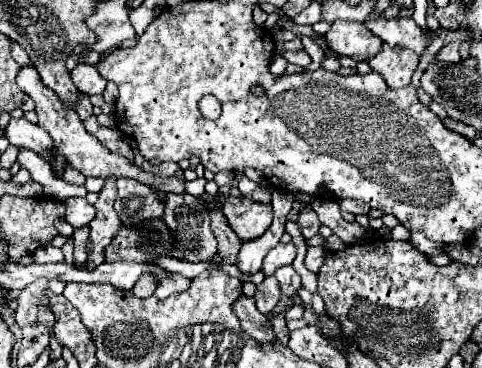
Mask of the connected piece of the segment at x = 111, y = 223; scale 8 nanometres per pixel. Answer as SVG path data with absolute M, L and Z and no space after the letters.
M105 178L105 184L103 184L103 188L99 192L99 200L95 202L97 216L89 224L91 226L91 236L89 236L91 252L89 252L89 258L87 258L89 268L103 262L103 250L111 242L111 238L115 236L115 232L119 228L119 216L117 216L117 212L113 208L115 198L117 198L115 178Z

